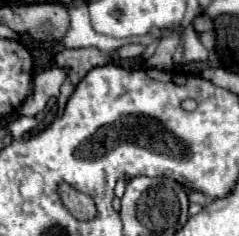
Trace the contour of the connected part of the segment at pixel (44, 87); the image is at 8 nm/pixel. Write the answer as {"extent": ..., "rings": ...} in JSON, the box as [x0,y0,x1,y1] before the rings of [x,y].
{"extent":[18,67,68,117],"rings":[[[50,67],[42,73],[34,75],[34,95],[28,97],[28,101],[24,101],[24,105],[18,109],[18,113],[34,117],[36,113],[40,113],[50,97],[58,97],[60,95],[60,87],[68,77],[68,69],[64,67]]]}

